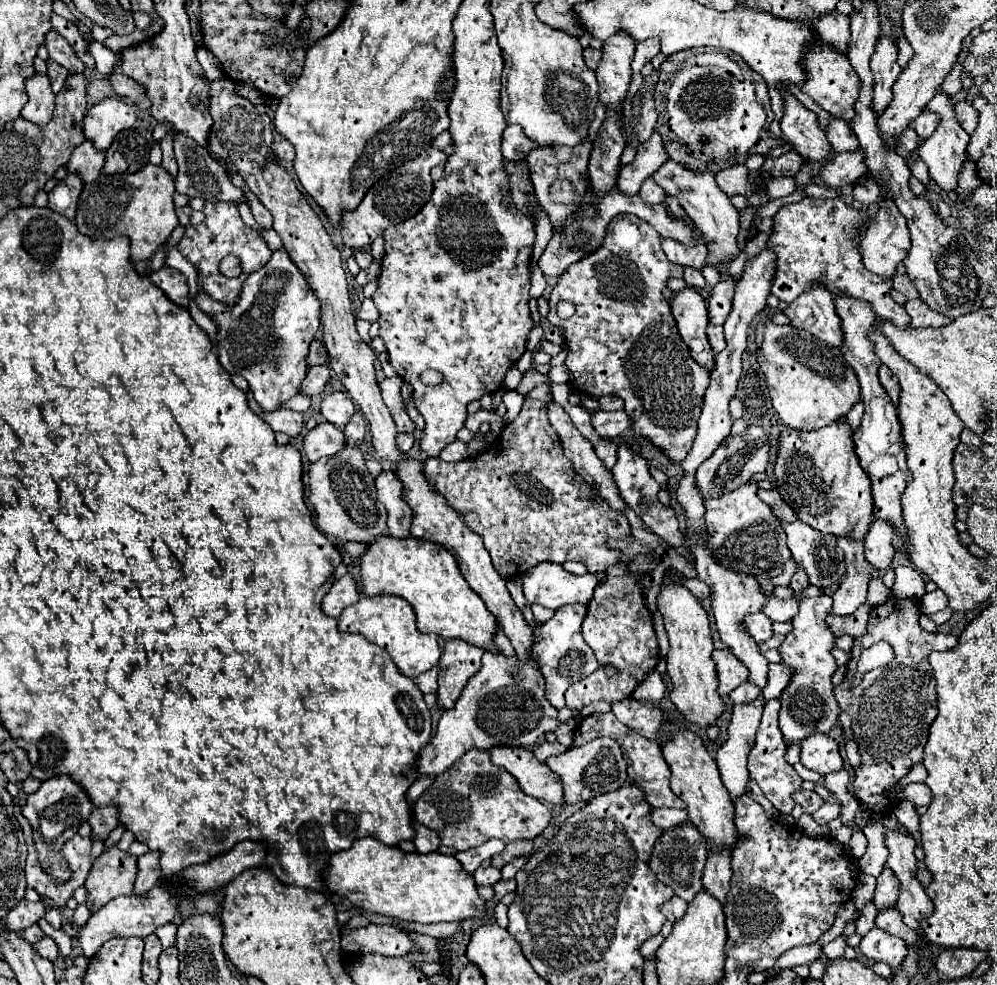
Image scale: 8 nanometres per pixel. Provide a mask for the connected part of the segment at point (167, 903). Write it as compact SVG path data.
M156 885L150 895L146 897L116 897L110 903L106 903L100 911L96 911L90 921L82 927L82 929L74 929L72 925L64 925L62 929L72 937L78 939L84 957L92 957L106 941L114 939L114 937L140 937L144 939L146 935L150 935L156 927L170 923L178 913L178 899L170 893L164 891L164 887Z

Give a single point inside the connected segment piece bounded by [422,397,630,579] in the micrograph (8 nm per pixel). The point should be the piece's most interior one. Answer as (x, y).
(538, 508)

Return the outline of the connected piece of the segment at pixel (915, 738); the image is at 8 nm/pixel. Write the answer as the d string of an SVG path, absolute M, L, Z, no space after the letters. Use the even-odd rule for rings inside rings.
M890 599L888 603L874 607L868 619L866 635L854 639L846 679L834 687L840 709L854 719L852 731L862 759L860 767L854 769L852 793L872 817L880 817L894 809L890 805L896 805L896 799L890 797L888 787L894 787L924 757L928 729L938 715L938 695L928 655L932 651L952 649L958 643L955 635L924 631L918 625L918 617L920 607L914 599ZM878 641L892 645L894 659L884 667L884 671L872 669L864 673L860 687L850 689L860 653Z

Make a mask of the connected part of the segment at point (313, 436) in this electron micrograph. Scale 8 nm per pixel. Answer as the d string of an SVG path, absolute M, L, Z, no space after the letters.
M320 423L304 437L304 453L310 461L318 461L320 457L332 457L346 445L346 437L342 429L336 429L332 423Z

